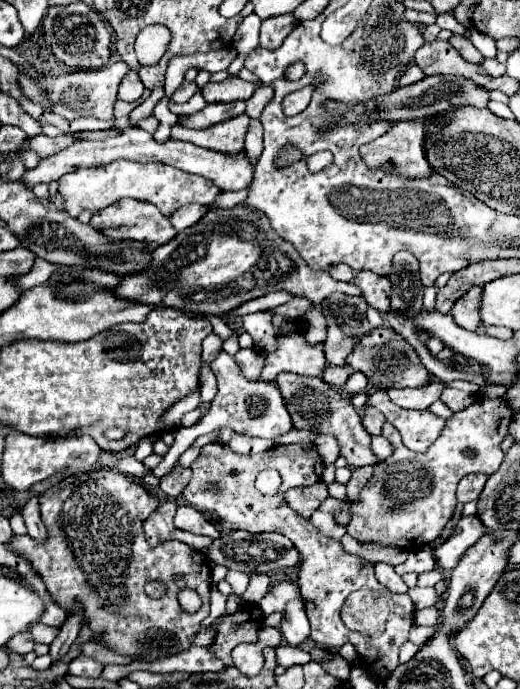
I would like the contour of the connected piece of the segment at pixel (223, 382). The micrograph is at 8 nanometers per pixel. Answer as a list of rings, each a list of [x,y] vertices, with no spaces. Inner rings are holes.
[[[219,351],[215,355],[215,359],[211,361],[211,369],[217,377],[217,395],[215,399],[211,401],[211,407],[207,411],[207,415],[203,415],[199,419],[197,425],[193,427],[179,427],[177,431],[173,431],[175,435],[175,443],[169,447],[167,455],[163,457],[161,465],[157,465],[153,469],[153,475],[155,477],[163,477],[179,459],[179,455],[189,449],[189,445],[199,437],[199,435],[207,435],[219,427],[229,427],[233,429],[235,433],[241,433],[241,435],[249,435],[249,437],[263,437],[263,439],[271,439],[271,441],[277,441],[281,435],[285,435],[287,431],[293,429],[291,425],[291,417],[283,405],[283,399],[281,399],[281,393],[277,389],[275,383],[265,383],[265,381],[247,381],[237,363],[233,361],[231,355],[227,355],[225,351]]]

